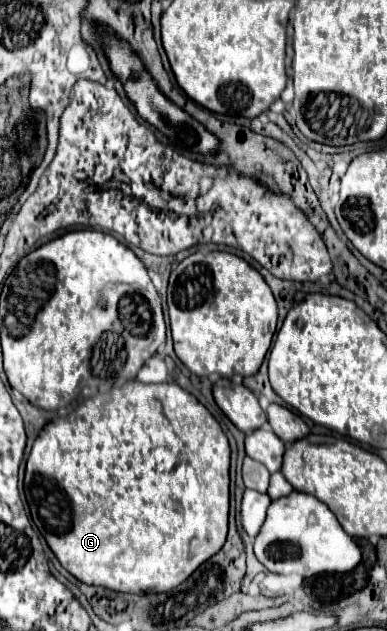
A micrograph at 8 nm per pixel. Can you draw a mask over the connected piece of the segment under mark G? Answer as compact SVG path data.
M136 379L126 381L122 387L114 387L108 393L98 393L78 405L66 417L56 417L42 427L38 433L32 451L26 461L26 479L24 479L24 495L30 505L32 521L36 523L38 531L44 535L48 547L54 551L60 565L72 573L78 581L86 585L100 585L112 591L126 591L126 593L146 593L146 591L166 591L178 587L202 561L210 559L226 541L228 533L228 485L230 485L230 445L226 435L222 433L216 419L210 411L188 391L178 387L176 383L158 383L146 385Z

